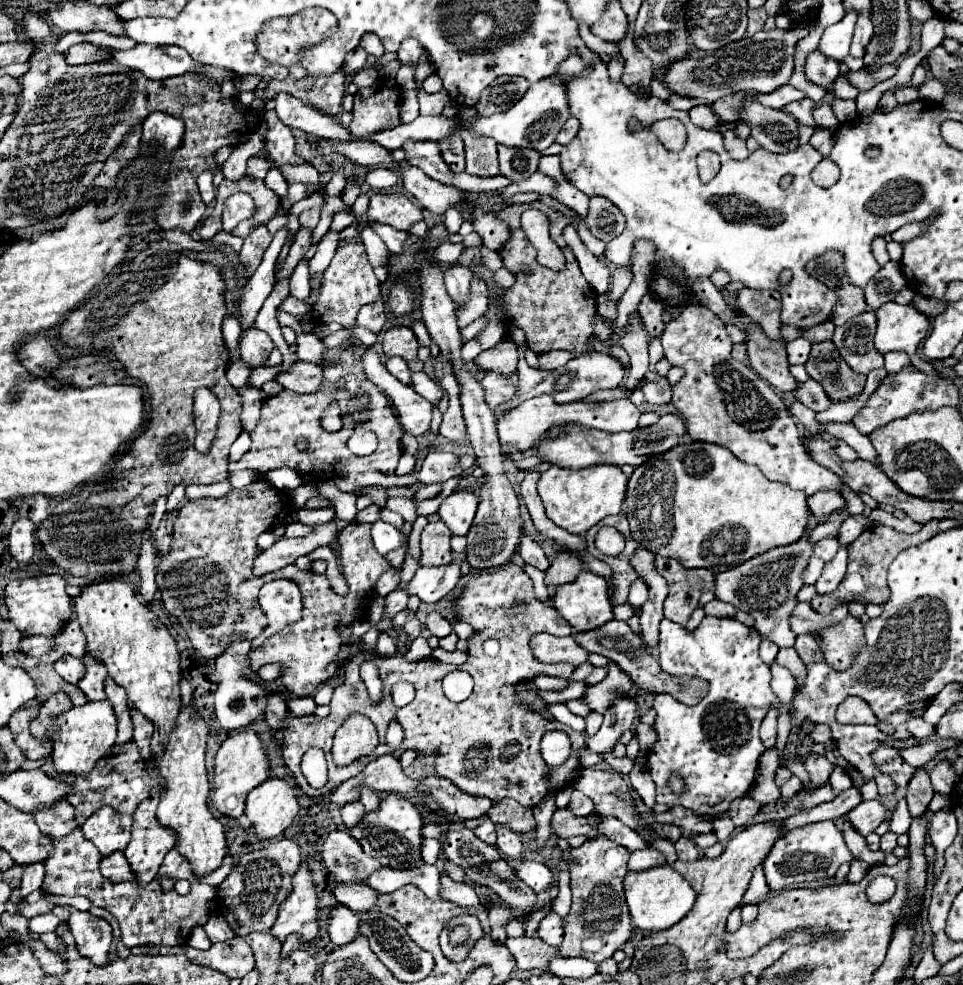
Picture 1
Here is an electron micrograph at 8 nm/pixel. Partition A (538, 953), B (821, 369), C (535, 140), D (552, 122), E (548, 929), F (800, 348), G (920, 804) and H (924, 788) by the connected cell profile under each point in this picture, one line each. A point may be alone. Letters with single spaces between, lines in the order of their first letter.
A
B
C D
E
F
G H

